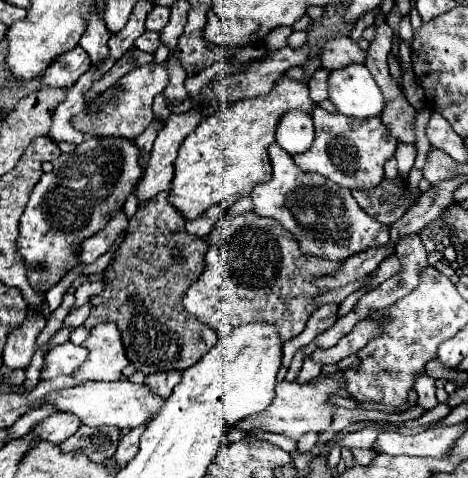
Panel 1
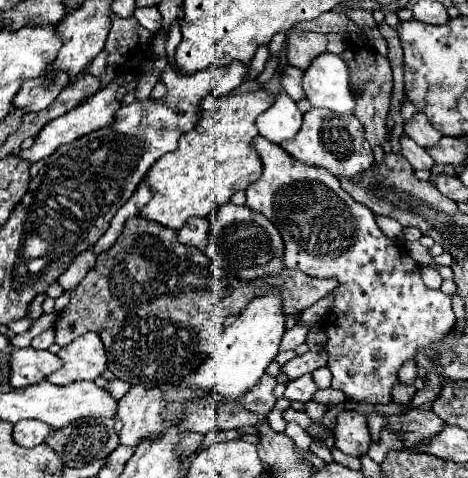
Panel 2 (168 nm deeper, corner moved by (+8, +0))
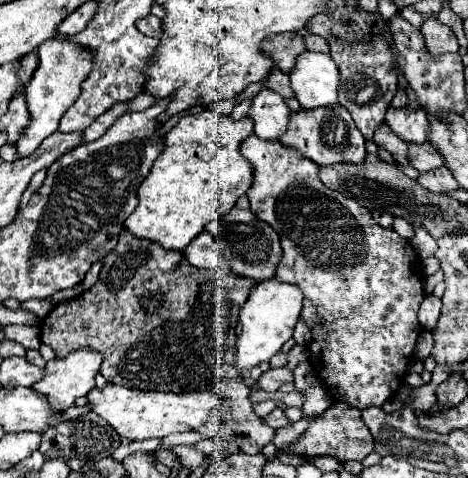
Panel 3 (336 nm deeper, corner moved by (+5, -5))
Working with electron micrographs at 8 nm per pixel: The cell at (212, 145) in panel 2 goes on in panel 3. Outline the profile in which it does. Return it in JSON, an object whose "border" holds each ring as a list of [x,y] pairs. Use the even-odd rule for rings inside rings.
{"border":[[[201,109],[193,115],[181,117],[181,121],[165,137],[165,151],[159,155],[151,173],[137,189],[139,205],[125,219],[125,227],[137,237],[147,237],[151,241],[159,241],[159,245],[167,249],[183,251],[193,237],[207,229],[213,219],[227,215],[235,207],[235,201],[253,185],[253,167],[239,151],[239,145],[249,135],[253,135],[253,121],[249,117],[235,121],[231,117],[219,117],[211,109]]]}

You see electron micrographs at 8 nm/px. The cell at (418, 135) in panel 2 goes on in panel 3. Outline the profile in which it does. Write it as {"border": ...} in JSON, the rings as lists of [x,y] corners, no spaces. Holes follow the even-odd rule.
{"border":[[[389,109],[385,115],[391,131],[397,133],[407,143],[427,143],[429,141],[429,119],[423,109]]]}

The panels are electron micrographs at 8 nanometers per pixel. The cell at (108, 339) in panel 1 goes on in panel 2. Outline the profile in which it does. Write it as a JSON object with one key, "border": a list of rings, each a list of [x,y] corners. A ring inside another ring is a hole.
{"border":[[[86,332],[72,340],[58,356],[62,358],[62,368],[46,378],[58,386],[68,386],[76,380],[96,380],[106,370],[106,352],[96,332]]]}

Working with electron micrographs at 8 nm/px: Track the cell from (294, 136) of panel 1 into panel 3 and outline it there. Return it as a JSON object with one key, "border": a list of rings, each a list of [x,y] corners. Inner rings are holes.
{"border":[[[261,89],[253,99],[249,115],[255,123],[255,135],[259,139],[277,141],[281,135],[287,133],[291,109],[279,93],[271,89]]]}

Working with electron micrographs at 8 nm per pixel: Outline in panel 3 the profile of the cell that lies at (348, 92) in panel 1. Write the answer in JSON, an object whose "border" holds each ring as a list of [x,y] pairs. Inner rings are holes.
{"border":[[[305,51],[289,77],[295,99],[303,109],[333,107],[339,103],[339,67],[331,55]]]}

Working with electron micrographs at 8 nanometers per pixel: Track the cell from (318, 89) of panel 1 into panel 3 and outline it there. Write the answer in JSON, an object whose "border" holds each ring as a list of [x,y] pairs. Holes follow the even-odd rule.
{"border":[[[273,69],[273,71],[269,73],[267,87],[273,89],[273,91],[277,91],[279,95],[283,95],[285,99],[295,97],[295,93],[293,93],[293,89],[291,89],[291,79],[289,79],[289,75],[283,73],[283,71],[279,71],[279,69]]]}

